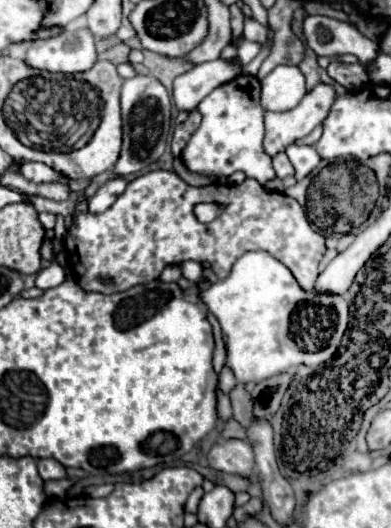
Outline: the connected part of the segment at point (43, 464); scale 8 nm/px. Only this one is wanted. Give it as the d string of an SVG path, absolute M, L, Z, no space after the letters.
M37 459L37 469L41 479L65 479L65 467L53 459Z

